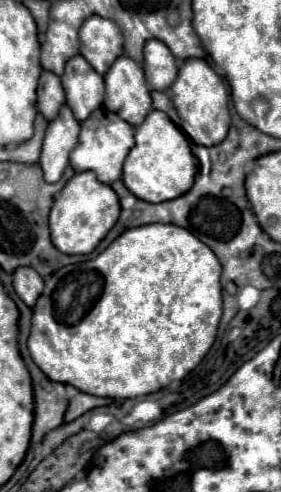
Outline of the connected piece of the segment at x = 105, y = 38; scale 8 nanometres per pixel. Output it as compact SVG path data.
M90 16L80 28L80 54L98 74L106 74L112 62L122 56L120 28L102 16Z

